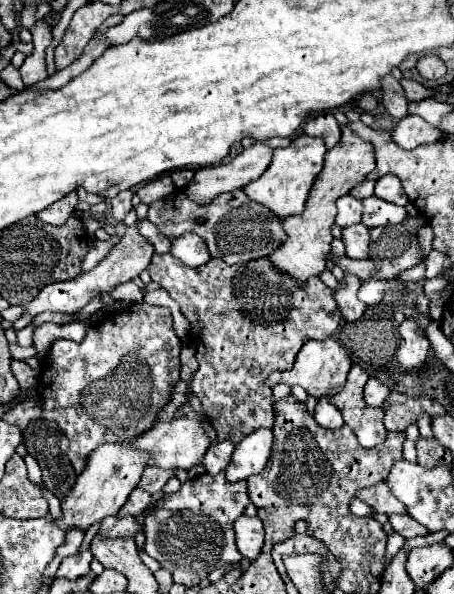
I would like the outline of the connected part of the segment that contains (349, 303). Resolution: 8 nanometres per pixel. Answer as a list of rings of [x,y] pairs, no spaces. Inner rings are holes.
[[[347,273],[345,275],[345,283],[339,283],[339,287],[335,291],[337,293],[335,299],[337,299],[337,305],[339,305],[341,317],[345,321],[357,321],[367,309],[367,305],[361,303],[359,297],[357,297],[359,287],[361,287],[361,279],[351,275],[351,273]]]

